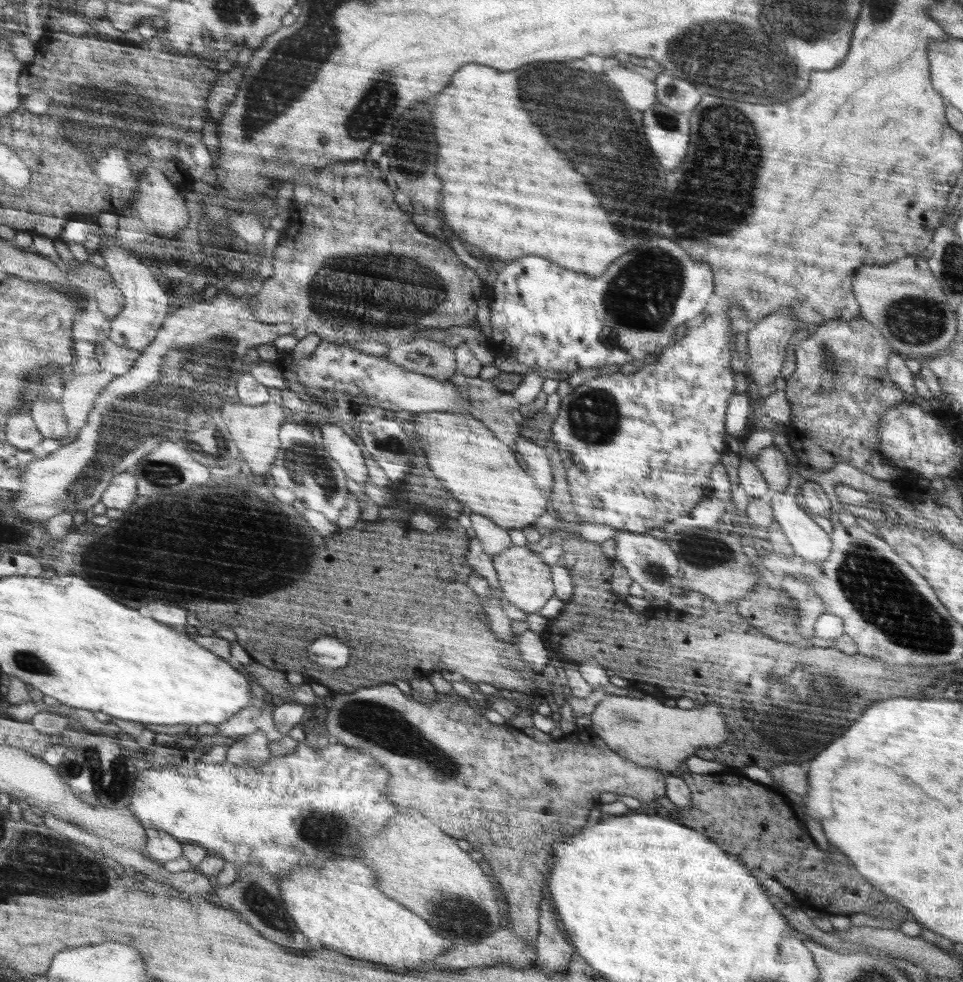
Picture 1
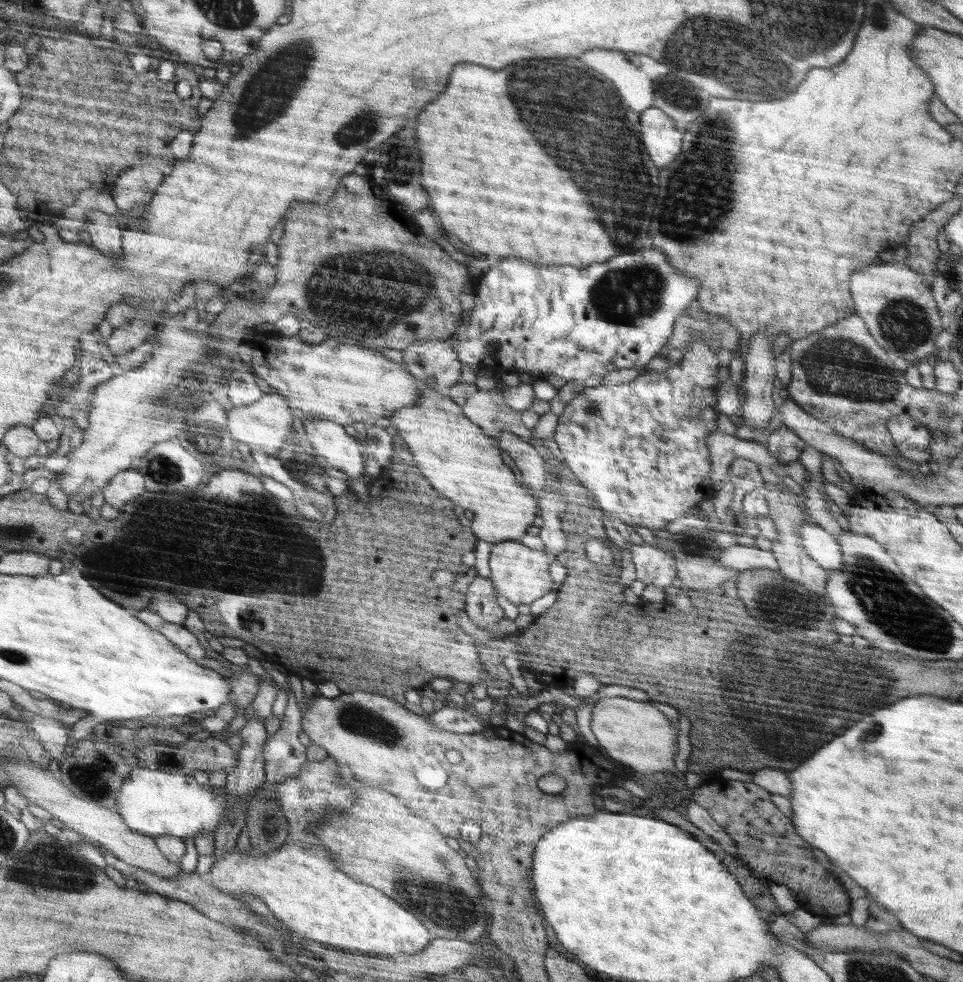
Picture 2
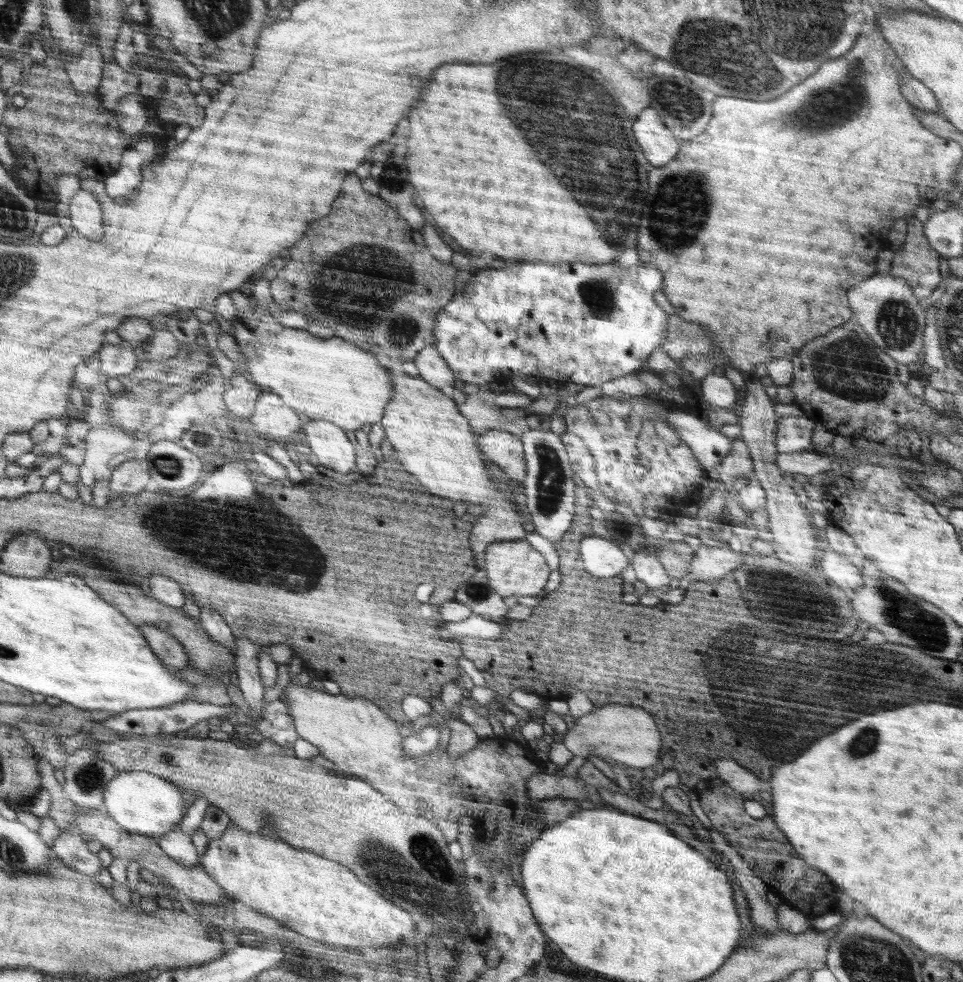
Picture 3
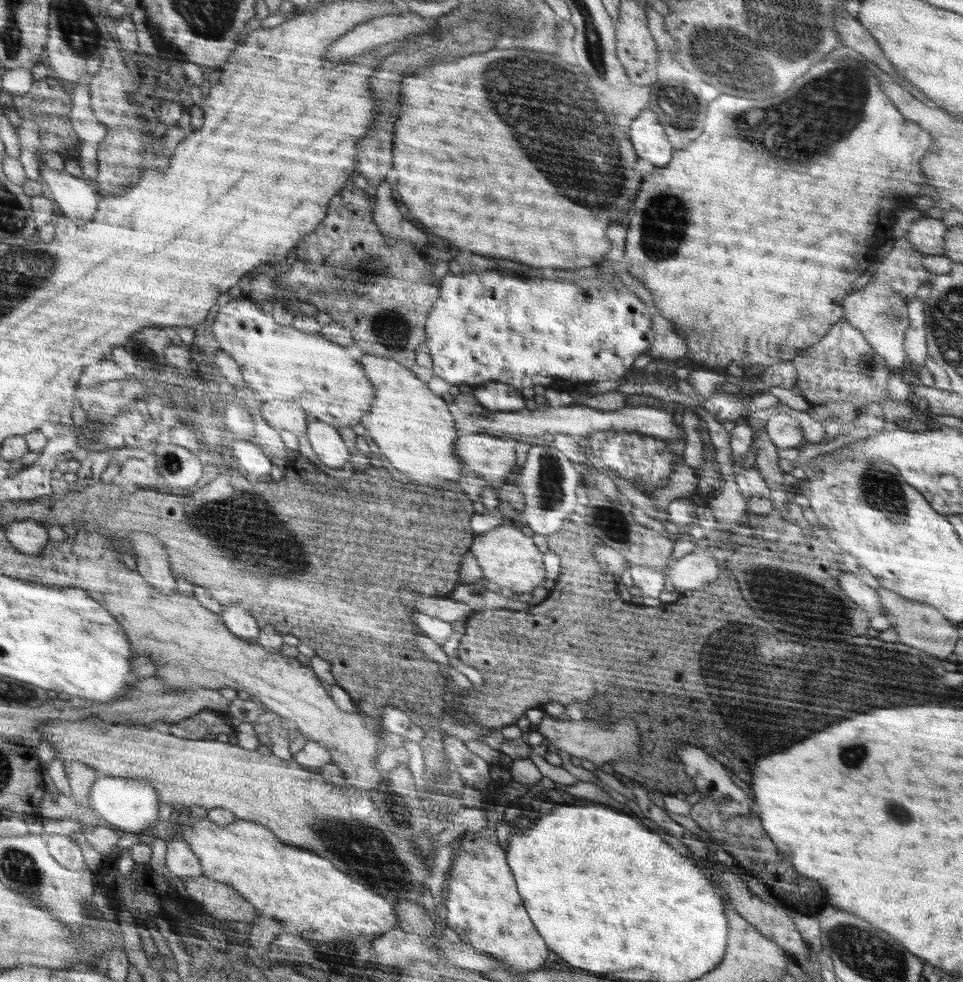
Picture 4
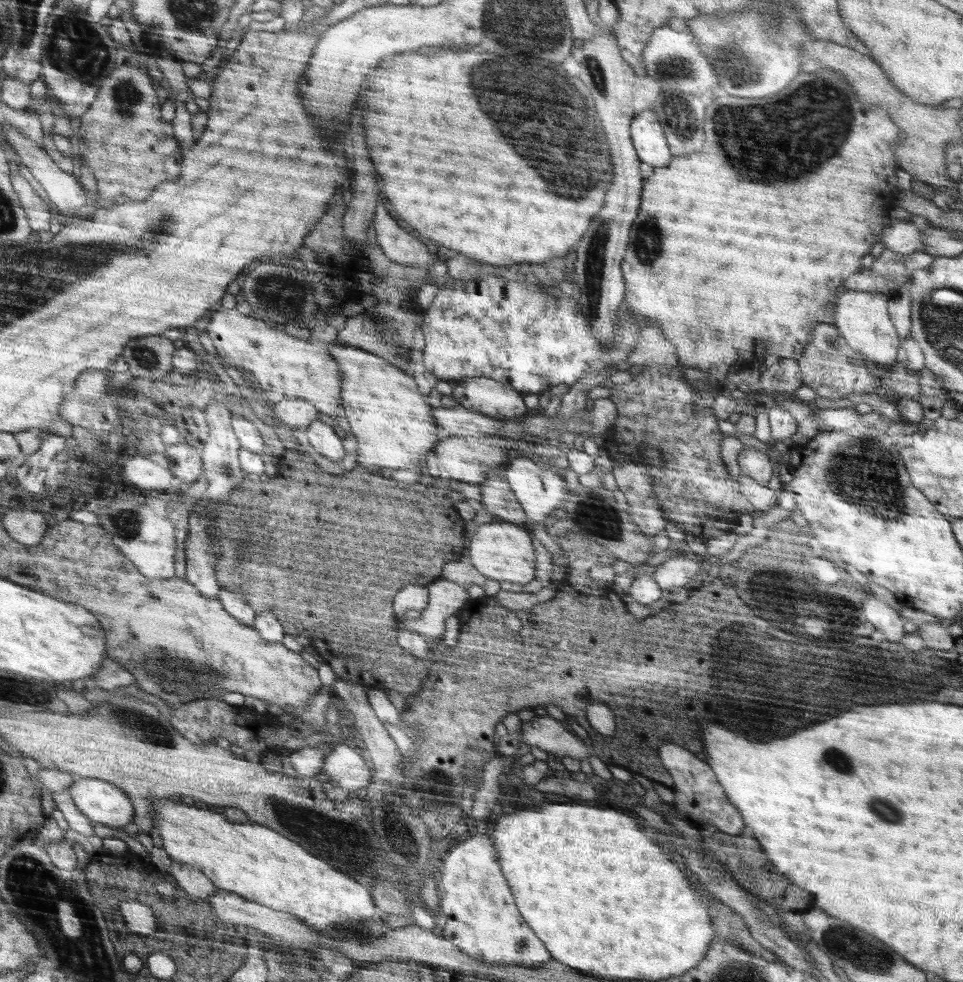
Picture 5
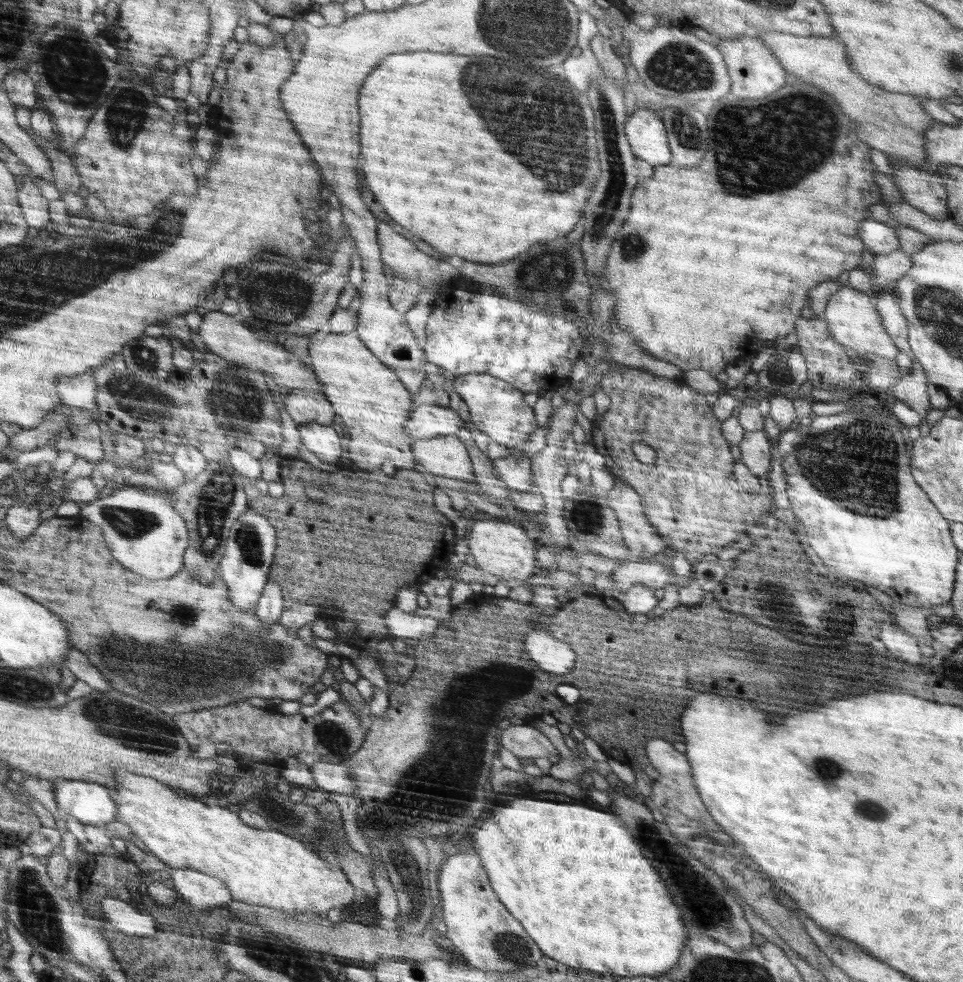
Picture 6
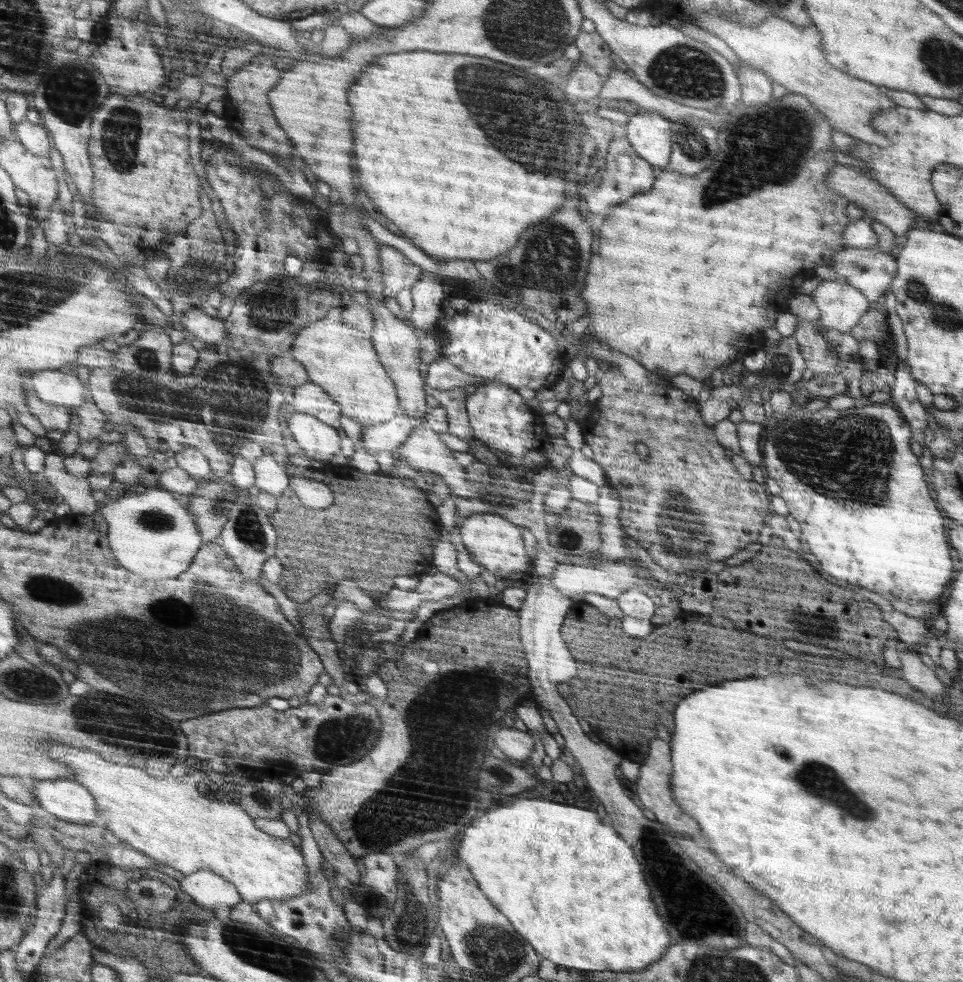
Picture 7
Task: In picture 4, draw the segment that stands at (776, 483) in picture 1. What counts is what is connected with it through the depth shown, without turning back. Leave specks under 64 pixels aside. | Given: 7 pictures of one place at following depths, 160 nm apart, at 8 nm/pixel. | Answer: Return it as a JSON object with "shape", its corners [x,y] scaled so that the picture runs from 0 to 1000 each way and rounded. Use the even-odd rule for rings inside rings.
{"shape":[[[805,420],[796,429],[794,438],[800,448],[808,456],[822,456],[835,448],[835,438],[831,429],[818,424],[814,420]]]}

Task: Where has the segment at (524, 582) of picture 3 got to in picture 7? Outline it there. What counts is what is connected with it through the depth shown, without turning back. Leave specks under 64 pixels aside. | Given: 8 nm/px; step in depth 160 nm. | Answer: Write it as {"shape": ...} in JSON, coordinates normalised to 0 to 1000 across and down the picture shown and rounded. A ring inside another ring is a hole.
{"shape":[[[488,523],[486,527],[479,530],[477,539],[480,554],[492,568],[491,577],[501,575],[521,591],[532,590],[532,585],[544,582],[548,576],[551,576],[544,562],[542,540],[539,536],[525,532],[523,527],[515,523]]]}

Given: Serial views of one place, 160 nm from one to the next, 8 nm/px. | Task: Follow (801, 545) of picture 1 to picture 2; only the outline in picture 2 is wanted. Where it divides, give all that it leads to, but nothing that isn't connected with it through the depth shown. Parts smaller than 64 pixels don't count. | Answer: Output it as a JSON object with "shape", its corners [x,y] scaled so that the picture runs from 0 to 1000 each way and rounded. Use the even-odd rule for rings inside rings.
{"shape":[[[840,530],[827,543],[831,546],[831,552],[835,552],[833,556],[837,558],[841,568],[860,580],[860,584],[874,578],[872,554],[856,538]]]}

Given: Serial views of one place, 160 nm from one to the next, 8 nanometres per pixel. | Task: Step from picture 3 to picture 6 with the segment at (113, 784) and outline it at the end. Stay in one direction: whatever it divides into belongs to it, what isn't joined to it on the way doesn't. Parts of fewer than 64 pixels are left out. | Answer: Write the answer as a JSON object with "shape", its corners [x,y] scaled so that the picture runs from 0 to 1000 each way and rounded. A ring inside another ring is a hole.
{"shape":[[[60,794],[55,800],[59,822],[83,837],[107,842],[121,835],[121,820],[114,802],[100,796]]]}

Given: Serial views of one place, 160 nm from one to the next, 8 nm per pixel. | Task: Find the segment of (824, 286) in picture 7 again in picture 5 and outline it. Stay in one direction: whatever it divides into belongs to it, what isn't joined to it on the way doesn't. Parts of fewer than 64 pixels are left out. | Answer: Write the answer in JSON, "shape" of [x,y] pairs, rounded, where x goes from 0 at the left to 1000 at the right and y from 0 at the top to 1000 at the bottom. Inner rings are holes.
{"shape":[[[879,296],[876,299],[870,299],[865,330],[872,335],[879,348],[895,363],[899,363],[900,367],[928,373],[933,371],[931,358],[935,356],[935,348],[921,315],[925,301],[899,296]]]}

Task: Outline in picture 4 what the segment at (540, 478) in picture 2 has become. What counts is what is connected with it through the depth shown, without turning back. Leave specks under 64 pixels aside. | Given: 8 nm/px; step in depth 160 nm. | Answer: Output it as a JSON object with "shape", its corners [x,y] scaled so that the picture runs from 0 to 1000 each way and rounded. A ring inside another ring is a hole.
{"shape":[[[496,440],[476,445],[470,460],[479,468],[482,479],[493,481],[516,498],[519,493],[525,493],[525,487],[534,479],[536,451],[533,446]]]}

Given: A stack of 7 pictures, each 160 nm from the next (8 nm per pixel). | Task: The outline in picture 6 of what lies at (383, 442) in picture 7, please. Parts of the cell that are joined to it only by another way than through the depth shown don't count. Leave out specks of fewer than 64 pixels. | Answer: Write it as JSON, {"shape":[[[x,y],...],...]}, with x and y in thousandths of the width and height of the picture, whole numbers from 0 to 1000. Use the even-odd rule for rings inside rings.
{"shape":[[[439,411],[425,422],[425,427],[418,434],[418,439],[421,442],[429,444],[432,447],[443,447],[455,443],[472,442],[478,435],[482,435],[482,431],[478,423],[467,414]]]}

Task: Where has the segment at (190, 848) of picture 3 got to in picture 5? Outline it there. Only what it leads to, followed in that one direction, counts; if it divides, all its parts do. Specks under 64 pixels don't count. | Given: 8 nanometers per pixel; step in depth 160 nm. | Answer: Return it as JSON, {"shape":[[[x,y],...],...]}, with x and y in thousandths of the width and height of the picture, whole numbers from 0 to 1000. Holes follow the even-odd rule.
{"shape":[[[181,876],[175,889],[179,890],[179,894],[183,896],[187,905],[206,914],[214,916],[216,912],[220,912],[225,907],[222,899],[209,886],[199,881]]]}

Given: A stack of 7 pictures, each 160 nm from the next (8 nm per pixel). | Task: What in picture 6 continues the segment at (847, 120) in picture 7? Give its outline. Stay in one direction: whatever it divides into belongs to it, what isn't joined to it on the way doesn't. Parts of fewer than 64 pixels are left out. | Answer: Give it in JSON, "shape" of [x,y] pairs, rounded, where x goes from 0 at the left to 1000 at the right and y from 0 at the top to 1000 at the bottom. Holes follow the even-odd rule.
{"shape":[[[800,32],[788,33],[786,36],[791,37],[791,44],[802,52],[802,55],[808,60],[808,64],[812,66],[812,70],[816,71],[818,76],[822,75],[830,82],[849,88],[852,92],[867,101],[873,113],[888,124],[886,137],[894,141],[899,147],[903,147],[906,152],[916,154],[921,159],[939,162],[945,169],[951,171],[957,169],[960,160],[963,158],[962,131],[970,124],[970,121],[956,111],[955,99],[924,94],[923,91],[897,82],[891,74],[887,74],[887,70],[883,70],[883,59],[877,56],[877,47],[868,39],[862,41],[862,39],[854,37],[835,38]]]}

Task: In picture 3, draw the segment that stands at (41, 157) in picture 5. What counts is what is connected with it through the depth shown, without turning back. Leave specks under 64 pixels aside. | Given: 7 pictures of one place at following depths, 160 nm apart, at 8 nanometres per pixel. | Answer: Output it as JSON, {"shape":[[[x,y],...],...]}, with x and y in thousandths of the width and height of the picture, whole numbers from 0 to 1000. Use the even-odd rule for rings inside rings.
{"shape":[[[82,192],[72,207],[74,230],[93,243],[107,239],[106,215],[97,197]]]}

